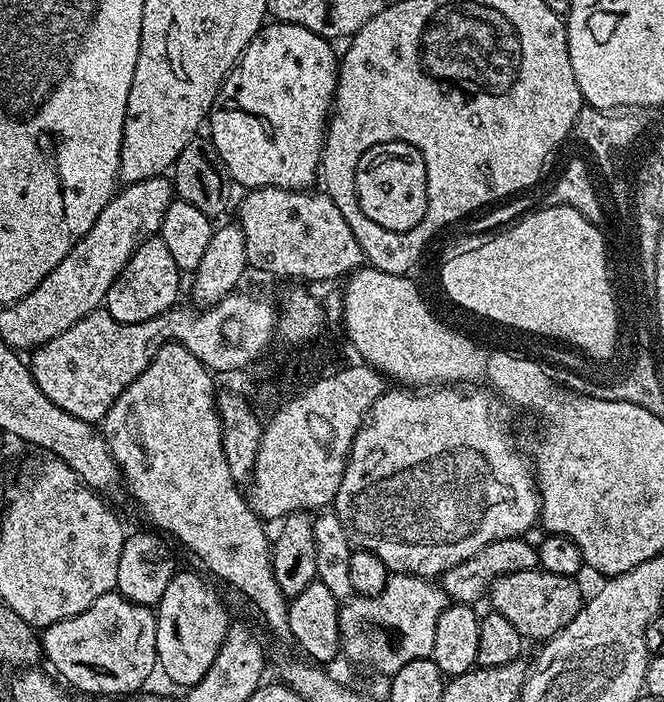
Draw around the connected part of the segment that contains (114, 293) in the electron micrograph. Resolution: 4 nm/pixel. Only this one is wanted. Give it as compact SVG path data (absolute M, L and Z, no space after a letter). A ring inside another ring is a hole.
M159 238L143 240L138 250L134 250L130 262L126 262L114 286L110 286L106 311L114 318L118 318L118 322L131 324L146 322L168 311L177 303L176 295L180 292L180 279L182 279L181 270L174 262L174 257L170 255L170 250L166 250L166 242L162 242Z

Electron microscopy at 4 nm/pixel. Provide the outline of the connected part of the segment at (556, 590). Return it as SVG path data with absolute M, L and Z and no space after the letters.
M536 568L506 574L491 585L491 607L529 641L547 642L558 635L584 607L586 596L585 593L580 593L576 583L573 577L550 574Z

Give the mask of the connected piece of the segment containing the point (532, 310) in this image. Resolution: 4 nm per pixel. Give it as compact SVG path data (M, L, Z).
M570 206L543 207L537 207L511 226L489 235L485 244L450 257L440 268L440 284L445 294L468 312L477 312L508 328L521 328L536 336L561 340L564 343L561 345L583 354L589 361L608 360L616 352L618 339L614 336L616 320L607 297L608 280L602 279L600 240L605 233Z

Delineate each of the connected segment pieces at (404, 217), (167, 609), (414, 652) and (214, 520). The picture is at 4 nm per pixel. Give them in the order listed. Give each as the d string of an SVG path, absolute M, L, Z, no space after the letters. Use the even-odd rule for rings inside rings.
M395 140L375 144L359 159L355 172L355 192L368 220L386 230L408 232L425 217L428 205L425 159L410 143Z
M177 571L166 594L162 594L156 614L156 659L159 671L165 672L176 684L197 684L210 670L210 662L218 658L218 650L230 627L228 612L220 596L200 576Z
M403 574L389 575L386 586L377 596L358 596L353 595L346 599L340 606L340 646L342 649L343 659L348 659L350 663L357 664L360 668L369 668L372 672L381 672L384 678L391 678L395 672L402 670L402 666L406 666L406 662L414 662L415 660L429 659L434 650L434 634L438 627L438 618L442 618L442 614L448 609L450 603L449 596L444 592L439 583L433 582L431 579L422 576L405 576Z
M175 342L164 344L154 354L150 366L118 394L114 406L105 414L104 440L120 468L123 483L132 484L137 506L157 524L155 527L177 545L189 548L222 583L237 588L264 615L269 630L282 643L291 645L289 597L282 594L278 578L274 578L270 536L264 533L265 525L248 505L241 485L230 474L230 466L226 466L226 450L222 450L224 425L216 411L218 392L212 389L212 379L213 373L186 346Z

